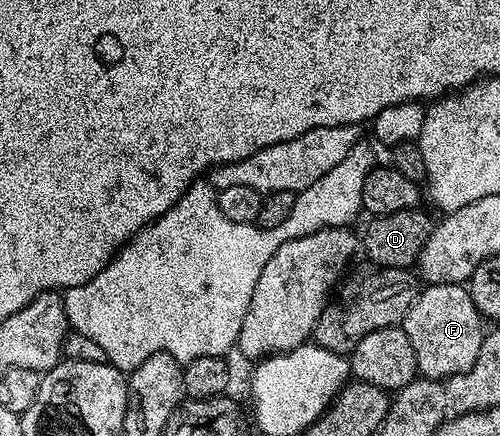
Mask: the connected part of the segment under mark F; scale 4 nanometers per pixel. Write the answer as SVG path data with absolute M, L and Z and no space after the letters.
M460 283L423 286L400 326L408 333L412 349L416 349L419 376L428 379L447 379L469 371L484 338L484 320L478 314L469 290Z

